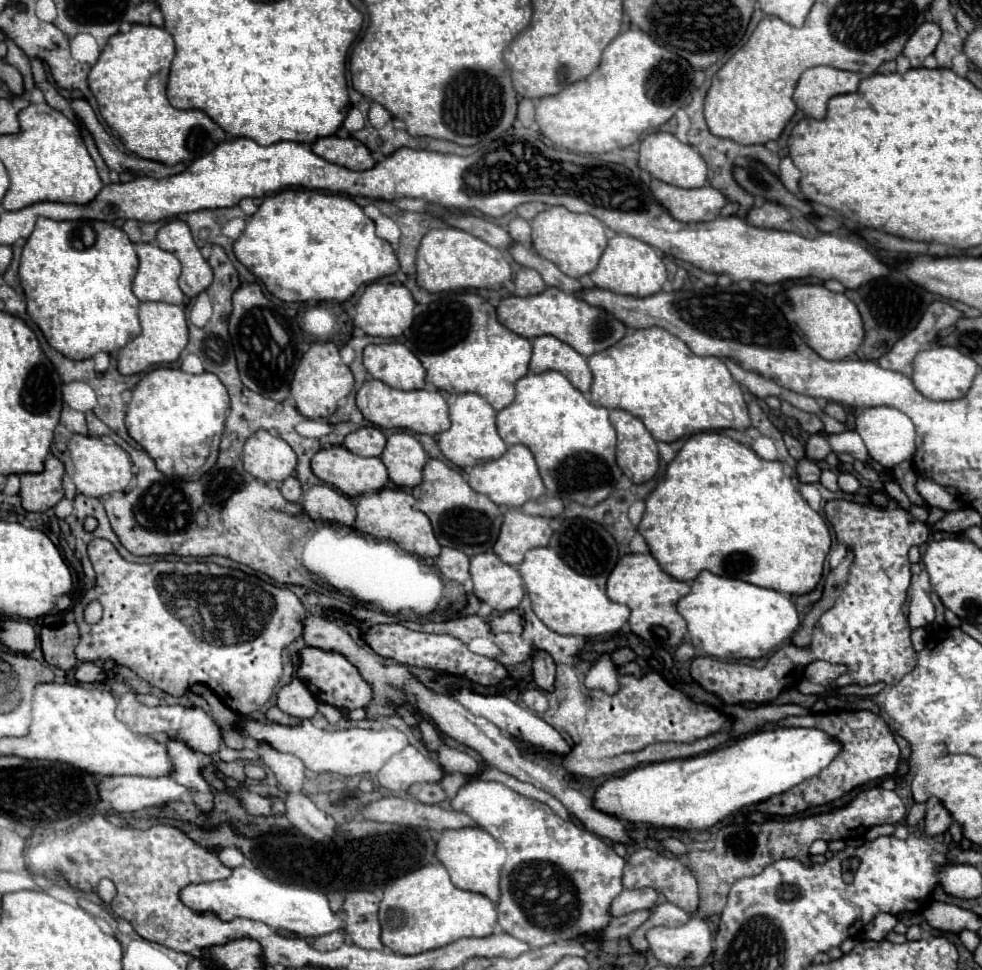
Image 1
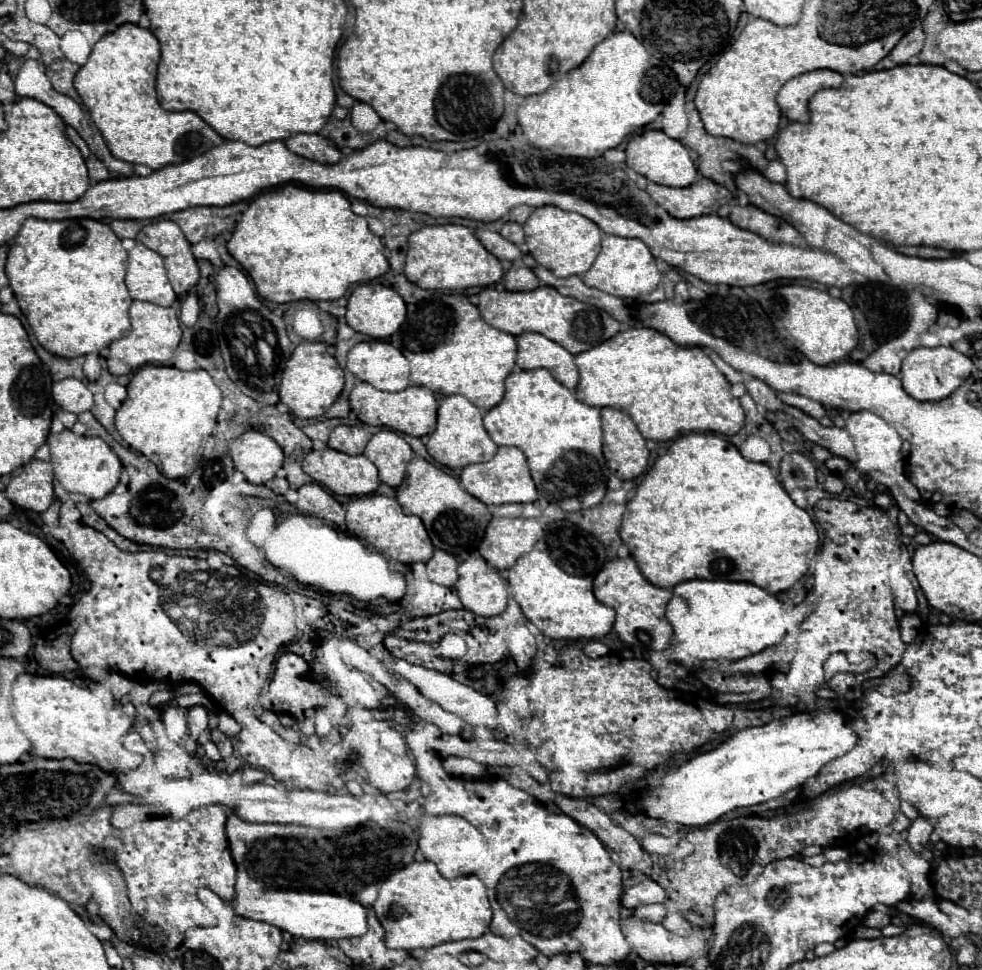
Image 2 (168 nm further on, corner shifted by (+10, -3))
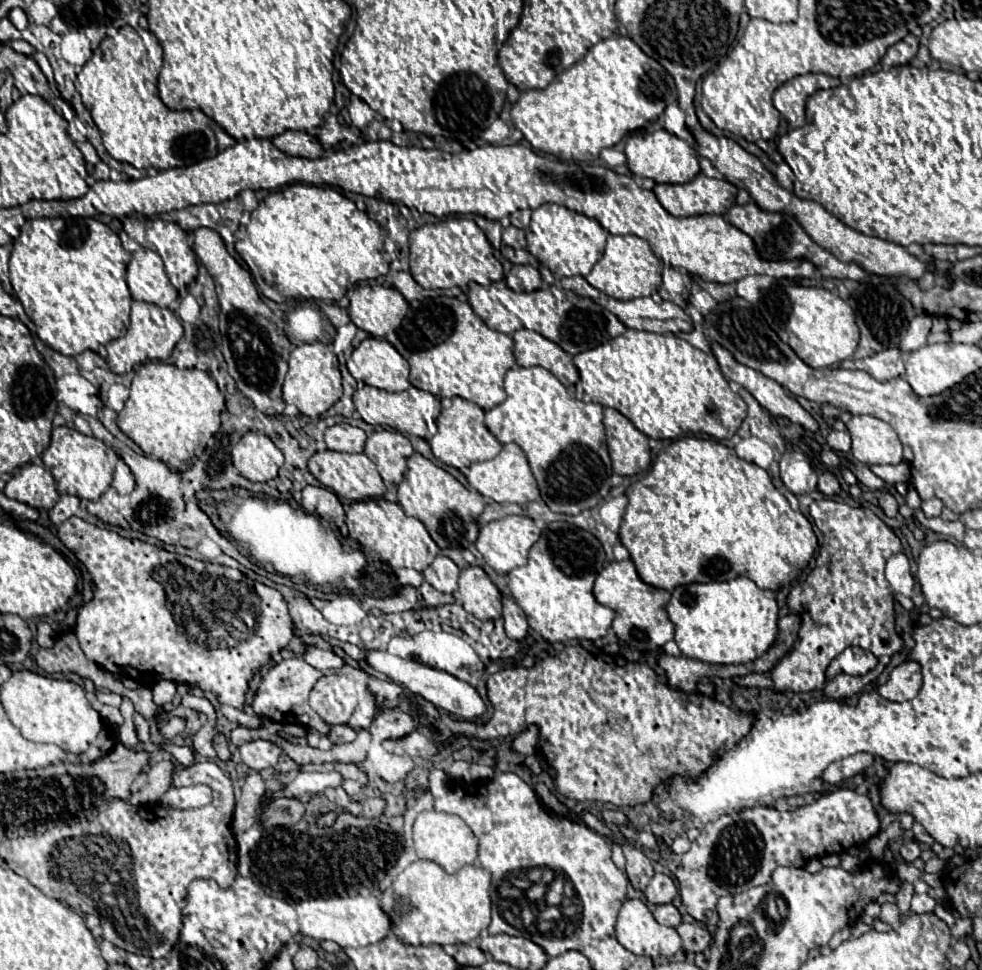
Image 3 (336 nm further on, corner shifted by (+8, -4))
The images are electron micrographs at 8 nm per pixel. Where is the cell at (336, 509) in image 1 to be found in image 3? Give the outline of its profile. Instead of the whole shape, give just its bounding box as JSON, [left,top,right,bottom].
[300,485,345,528]

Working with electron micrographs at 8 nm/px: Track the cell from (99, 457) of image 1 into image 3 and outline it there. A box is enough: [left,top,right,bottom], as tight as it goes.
[42,425,118,501]

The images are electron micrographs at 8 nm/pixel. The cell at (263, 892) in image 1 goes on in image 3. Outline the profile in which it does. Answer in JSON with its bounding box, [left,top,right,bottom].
[298,895,392,947]

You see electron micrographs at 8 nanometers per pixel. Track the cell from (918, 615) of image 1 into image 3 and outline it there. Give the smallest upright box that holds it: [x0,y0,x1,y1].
[886,553,914,597]

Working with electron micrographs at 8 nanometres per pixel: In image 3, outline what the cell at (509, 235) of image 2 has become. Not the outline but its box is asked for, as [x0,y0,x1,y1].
[502,227,526,249]

